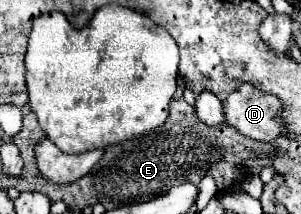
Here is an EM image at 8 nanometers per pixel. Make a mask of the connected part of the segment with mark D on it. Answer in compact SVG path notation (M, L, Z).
M243 84L243 88L227 96L223 102L223 112L225 122L251 140L271 142L283 132L283 126L277 120L279 100L257 92L249 84Z

